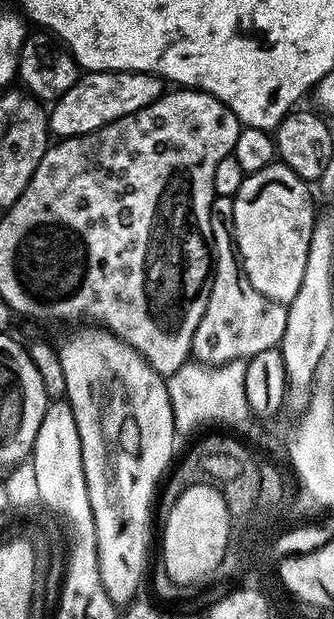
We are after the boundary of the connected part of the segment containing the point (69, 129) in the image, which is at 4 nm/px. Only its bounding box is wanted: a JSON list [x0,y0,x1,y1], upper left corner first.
[47,71,166,139]

